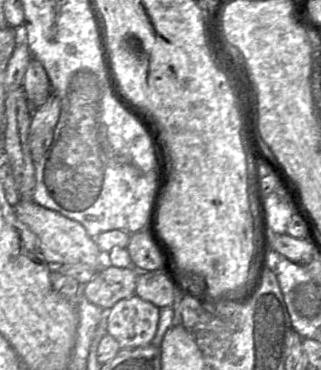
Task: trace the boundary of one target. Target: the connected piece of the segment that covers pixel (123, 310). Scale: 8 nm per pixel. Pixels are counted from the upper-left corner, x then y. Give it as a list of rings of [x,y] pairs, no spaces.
[[[133,294],[120,300],[106,312],[106,332],[119,343],[121,349],[145,346],[152,342],[159,318],[160,308]]]

